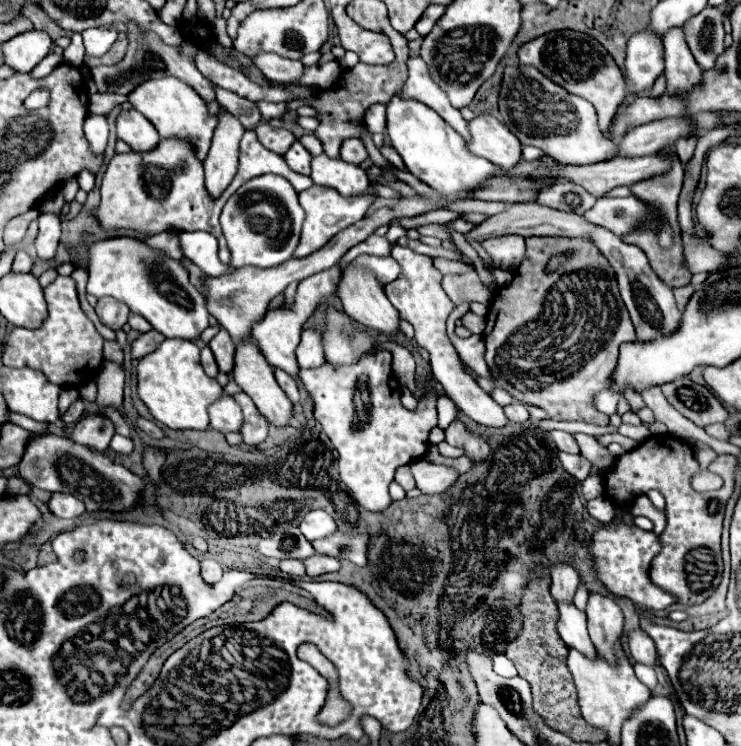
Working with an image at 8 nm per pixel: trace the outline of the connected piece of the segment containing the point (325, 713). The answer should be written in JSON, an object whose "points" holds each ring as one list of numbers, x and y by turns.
{"points":[[332,690,332,692,328,694,326,706,324,706,322,712,320,712,320,720,322,720,324,724,328,724,328,726,334,726,334,724,342,722,342,720,348,716,348,712,350,712,350,706,340,698,340,694,338,694,336,690]]}

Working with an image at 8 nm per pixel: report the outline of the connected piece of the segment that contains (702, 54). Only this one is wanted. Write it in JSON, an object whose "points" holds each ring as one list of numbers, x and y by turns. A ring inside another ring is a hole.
{"points":[[704,8,698,16,692,16,684,24,684,40,702,70,714,68,716,56,724,52,724,28,722,12,718,8]]}

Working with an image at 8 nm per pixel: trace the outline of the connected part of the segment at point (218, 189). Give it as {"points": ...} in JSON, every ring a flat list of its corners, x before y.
{"points":[[220,108,212,148,204,160,206,190,212,198,220,198,238,170,238,142,242,134,244,126,228,110]]}

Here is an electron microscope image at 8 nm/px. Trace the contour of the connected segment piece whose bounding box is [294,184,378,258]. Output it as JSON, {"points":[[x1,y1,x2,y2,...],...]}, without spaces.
{"points":[[310,186,308,190,300,192,298,194,300,198,300,206,304,208,306,212,306,218,304,218,304,226,302,226,302,238,300,238,300,244,296,248,296,256,294,258,304,258,316,250,320,250,332,236,336,236,340,230,348,228,350,224,358,222,364,218,366,210,374,204,374,200,378,198,376,190,368,188,366,192,362,192,360,196,350,196,350,198,344,198,340,196,336,190,332,188,326,188,326,186]]}

